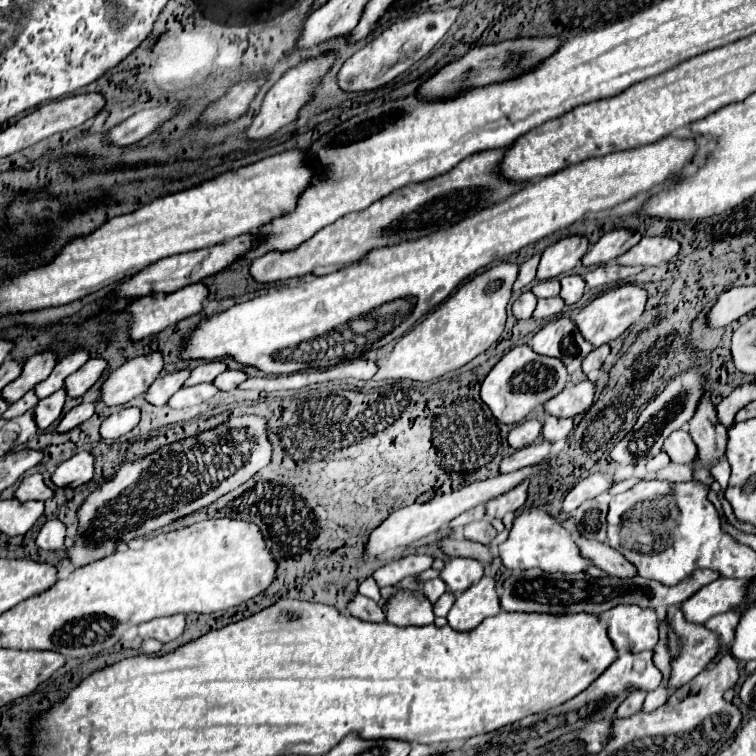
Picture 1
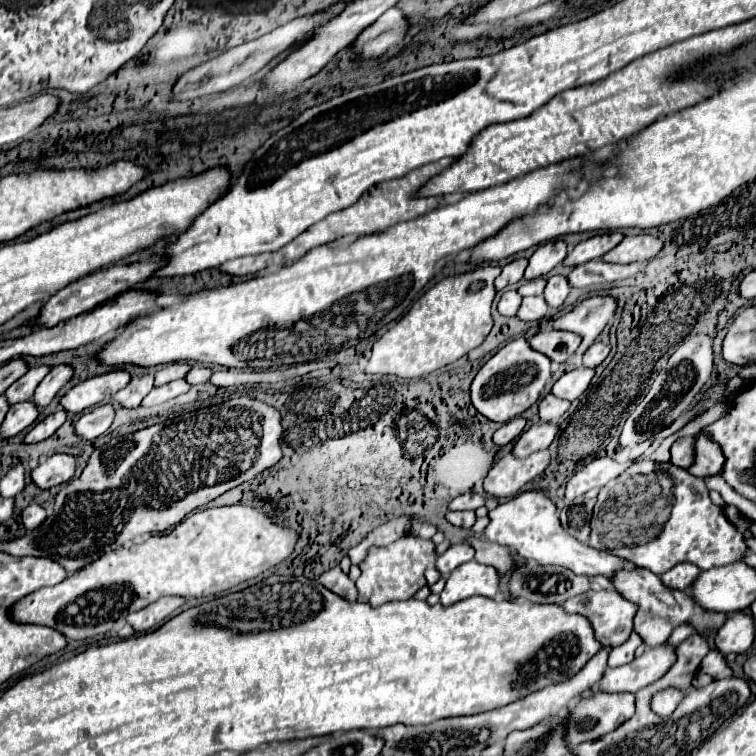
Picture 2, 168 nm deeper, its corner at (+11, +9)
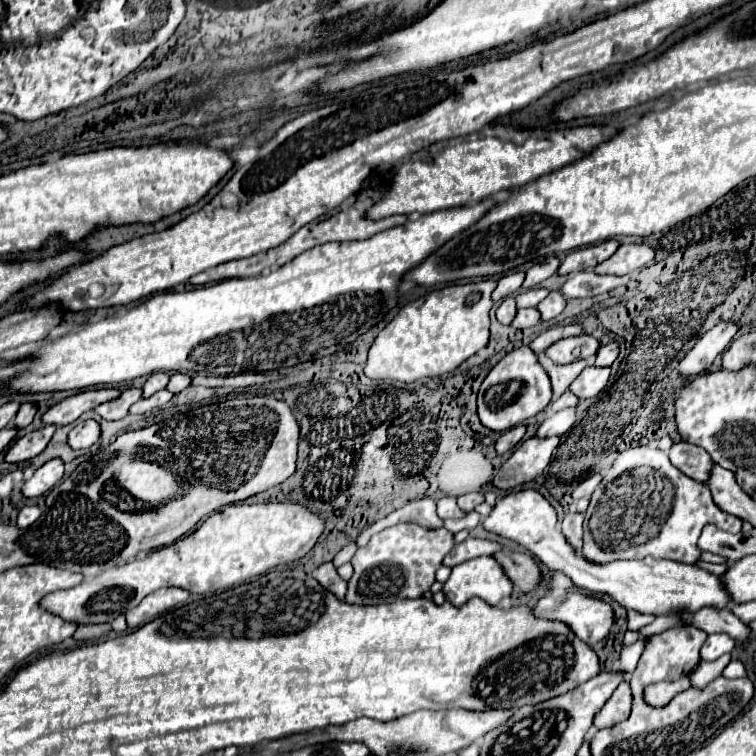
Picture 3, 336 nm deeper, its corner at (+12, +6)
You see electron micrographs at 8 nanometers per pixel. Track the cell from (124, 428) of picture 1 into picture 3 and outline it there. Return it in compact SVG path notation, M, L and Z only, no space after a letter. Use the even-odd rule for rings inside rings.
M84 420L84 422L76 424L76 426L70 430L70 434L68 434L68 444L70 444L72 448L76 448L76 450L78 450L78 448L90 448L92 444L98 442L100 434L102 434L102 428L100 428L100 424L98 424L96 420Z

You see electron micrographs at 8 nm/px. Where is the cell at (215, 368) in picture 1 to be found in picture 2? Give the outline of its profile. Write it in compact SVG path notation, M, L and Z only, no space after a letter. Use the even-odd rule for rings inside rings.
M171 363L171 365L165 365L161 367L157 373L155 373L155 385L165 385L169 381L175 381L175 379L183 379L185 373L189 371L191 367L187 363Z

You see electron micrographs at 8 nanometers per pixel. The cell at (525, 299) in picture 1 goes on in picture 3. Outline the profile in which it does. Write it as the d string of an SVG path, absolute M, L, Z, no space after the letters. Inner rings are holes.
M508 296L502 300L502 304L498 306L496 310L496 318L500 324L512 324L516 316L516 302L514 302L514 296Z

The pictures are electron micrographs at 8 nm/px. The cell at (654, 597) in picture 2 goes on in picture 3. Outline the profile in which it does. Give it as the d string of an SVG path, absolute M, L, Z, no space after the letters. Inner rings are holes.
M704 606L704 610L698 610L696 614L680 614L680 620L686 626L694 624L696 628L704 630L706 634L726 632L736 642L744 642L750 634L750 628L742 624L740 618L732 614L732 610L708 610L708 606Z

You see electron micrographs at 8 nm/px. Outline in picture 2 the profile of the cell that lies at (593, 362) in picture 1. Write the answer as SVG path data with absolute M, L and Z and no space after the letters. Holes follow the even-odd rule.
M593 343L587 349L587 353L583 355L583 365L587 365L587 367L601 365L605 361L605 357L609 355L609 351L611 351L611 347L607 343Z

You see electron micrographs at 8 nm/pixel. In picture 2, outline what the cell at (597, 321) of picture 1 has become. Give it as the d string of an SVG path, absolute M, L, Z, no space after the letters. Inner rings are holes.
M591 297L581 301L573 311L557 317L553 329L573 331L583 337L583 347L591 345L613 317L617 303L613 297Z

